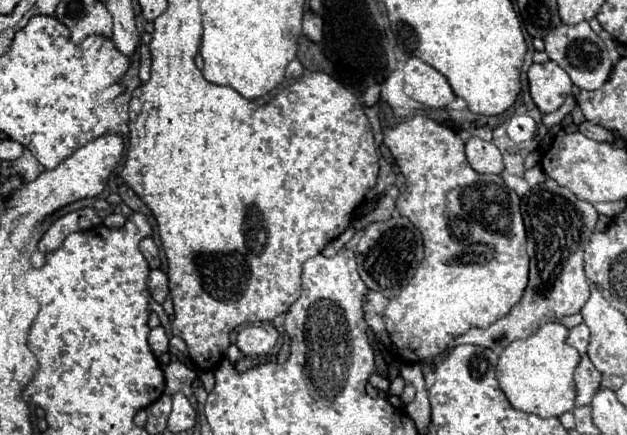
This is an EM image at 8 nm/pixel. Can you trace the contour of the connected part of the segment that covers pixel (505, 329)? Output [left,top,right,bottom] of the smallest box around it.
[448,180,598,352]

